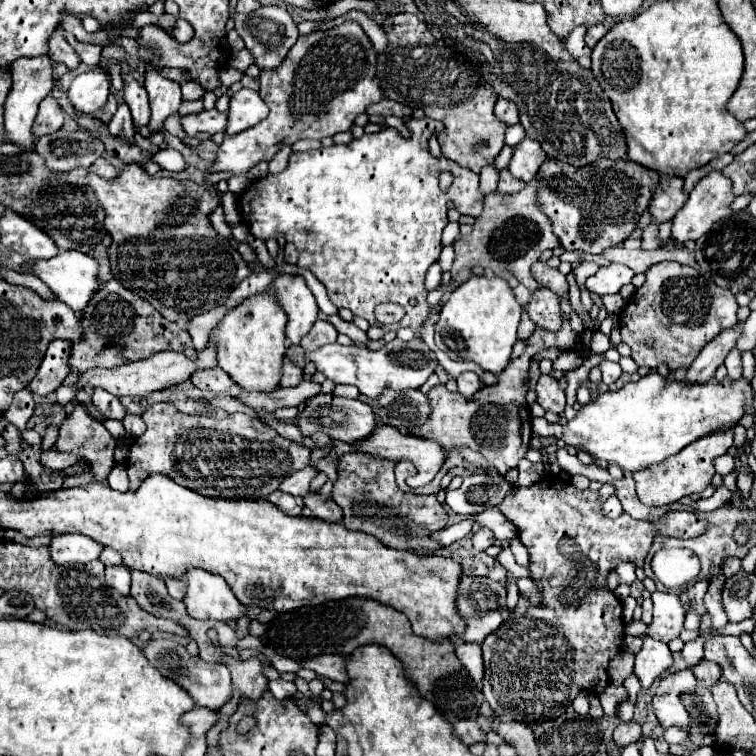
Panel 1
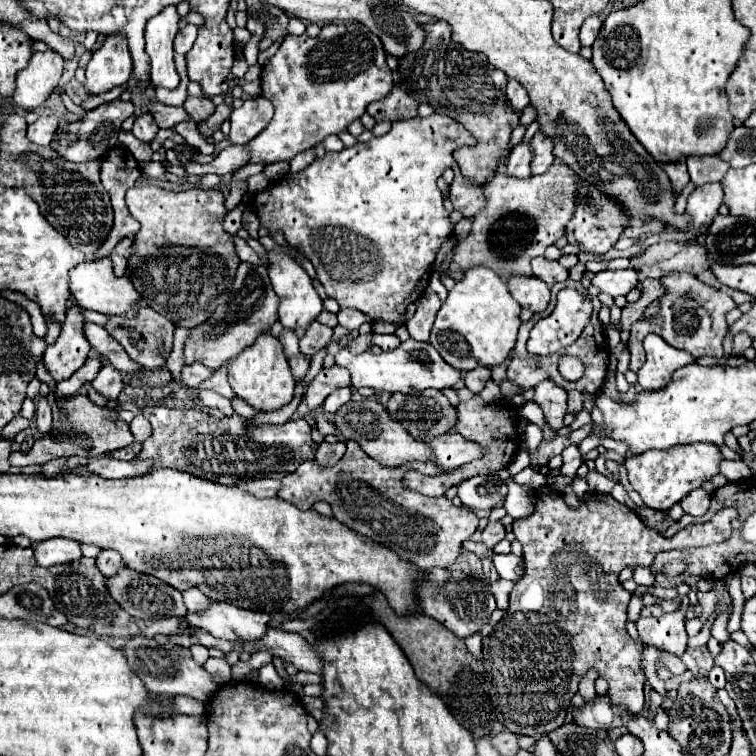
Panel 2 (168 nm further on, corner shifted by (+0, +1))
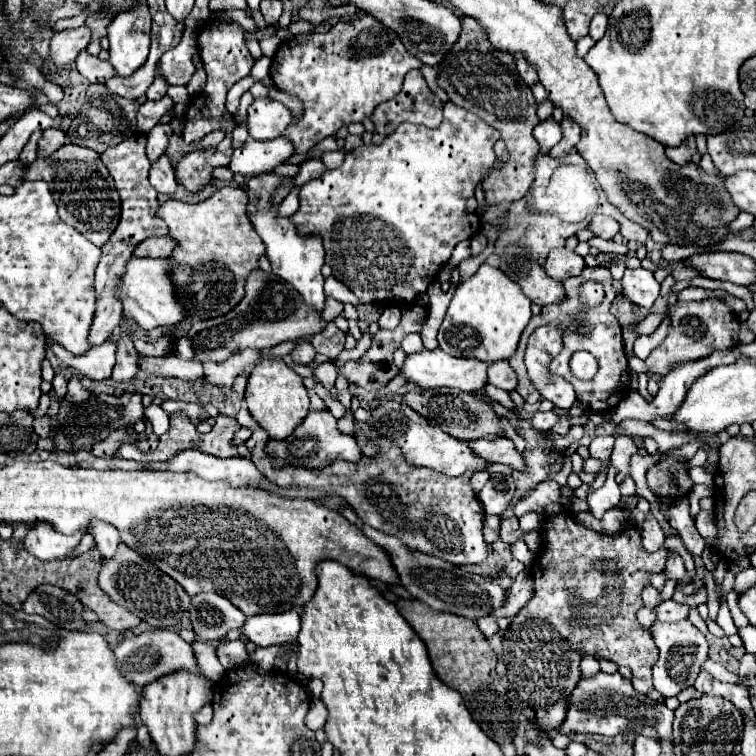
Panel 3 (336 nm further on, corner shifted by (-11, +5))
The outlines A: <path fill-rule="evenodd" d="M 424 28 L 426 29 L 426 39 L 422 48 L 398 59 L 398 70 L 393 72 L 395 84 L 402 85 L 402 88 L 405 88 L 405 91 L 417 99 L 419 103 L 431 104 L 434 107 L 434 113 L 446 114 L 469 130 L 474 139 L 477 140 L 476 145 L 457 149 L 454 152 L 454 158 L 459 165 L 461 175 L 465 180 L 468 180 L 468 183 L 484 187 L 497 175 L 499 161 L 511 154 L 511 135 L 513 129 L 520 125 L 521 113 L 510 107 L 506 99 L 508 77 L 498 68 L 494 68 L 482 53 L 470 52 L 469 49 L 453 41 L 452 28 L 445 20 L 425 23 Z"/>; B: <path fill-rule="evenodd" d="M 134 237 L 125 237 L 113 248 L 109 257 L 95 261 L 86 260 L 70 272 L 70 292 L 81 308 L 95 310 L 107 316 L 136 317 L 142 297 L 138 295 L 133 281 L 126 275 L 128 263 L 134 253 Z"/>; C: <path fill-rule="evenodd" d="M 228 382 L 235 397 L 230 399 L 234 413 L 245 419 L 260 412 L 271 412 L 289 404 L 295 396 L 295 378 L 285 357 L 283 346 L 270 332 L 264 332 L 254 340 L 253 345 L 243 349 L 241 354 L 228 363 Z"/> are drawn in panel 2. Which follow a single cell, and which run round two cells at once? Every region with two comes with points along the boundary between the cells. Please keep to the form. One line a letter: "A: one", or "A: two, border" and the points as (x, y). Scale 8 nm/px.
A: one
B: two, border (109, 257), (114, 272), (119, 276), (125, 275)
C: two, border (235, 396), (243, 399), (259, 412)

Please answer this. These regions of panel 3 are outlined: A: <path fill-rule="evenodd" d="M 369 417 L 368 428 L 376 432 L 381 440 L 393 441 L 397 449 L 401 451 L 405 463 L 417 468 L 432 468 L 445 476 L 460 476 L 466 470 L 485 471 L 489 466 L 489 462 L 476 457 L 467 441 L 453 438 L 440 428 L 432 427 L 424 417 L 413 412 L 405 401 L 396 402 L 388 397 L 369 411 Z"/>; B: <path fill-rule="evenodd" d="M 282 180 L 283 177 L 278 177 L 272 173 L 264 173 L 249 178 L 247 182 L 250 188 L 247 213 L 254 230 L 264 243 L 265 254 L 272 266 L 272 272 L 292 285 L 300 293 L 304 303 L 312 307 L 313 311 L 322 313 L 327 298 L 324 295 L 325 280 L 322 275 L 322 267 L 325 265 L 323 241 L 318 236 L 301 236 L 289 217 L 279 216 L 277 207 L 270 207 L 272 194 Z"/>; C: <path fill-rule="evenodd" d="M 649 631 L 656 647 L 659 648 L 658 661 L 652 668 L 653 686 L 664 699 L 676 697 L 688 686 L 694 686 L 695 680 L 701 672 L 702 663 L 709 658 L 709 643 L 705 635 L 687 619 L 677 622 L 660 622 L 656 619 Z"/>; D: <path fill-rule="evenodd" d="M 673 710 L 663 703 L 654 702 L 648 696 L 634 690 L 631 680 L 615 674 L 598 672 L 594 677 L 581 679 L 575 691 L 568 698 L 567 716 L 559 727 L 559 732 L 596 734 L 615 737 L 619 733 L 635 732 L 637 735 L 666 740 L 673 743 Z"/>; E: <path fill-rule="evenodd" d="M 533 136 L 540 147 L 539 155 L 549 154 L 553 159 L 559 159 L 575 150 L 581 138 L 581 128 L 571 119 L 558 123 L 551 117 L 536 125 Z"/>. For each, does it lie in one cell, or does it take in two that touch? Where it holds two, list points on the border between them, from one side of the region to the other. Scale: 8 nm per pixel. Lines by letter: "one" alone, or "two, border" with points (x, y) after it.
A: one
B: one
C: one
D: one
E: two, border (560, 123), (561, 137), (549, 150), (549, 153)

